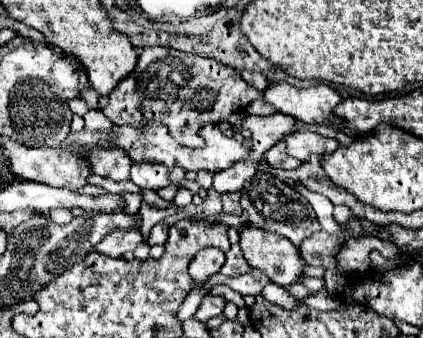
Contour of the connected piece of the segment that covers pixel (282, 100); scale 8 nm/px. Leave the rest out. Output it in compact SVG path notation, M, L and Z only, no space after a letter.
M273 82L263 92L263 98L273 104L277 112L307 124L331 126L339 122L331 112L341 102L341 96L327 84L297 90L287 82Z

